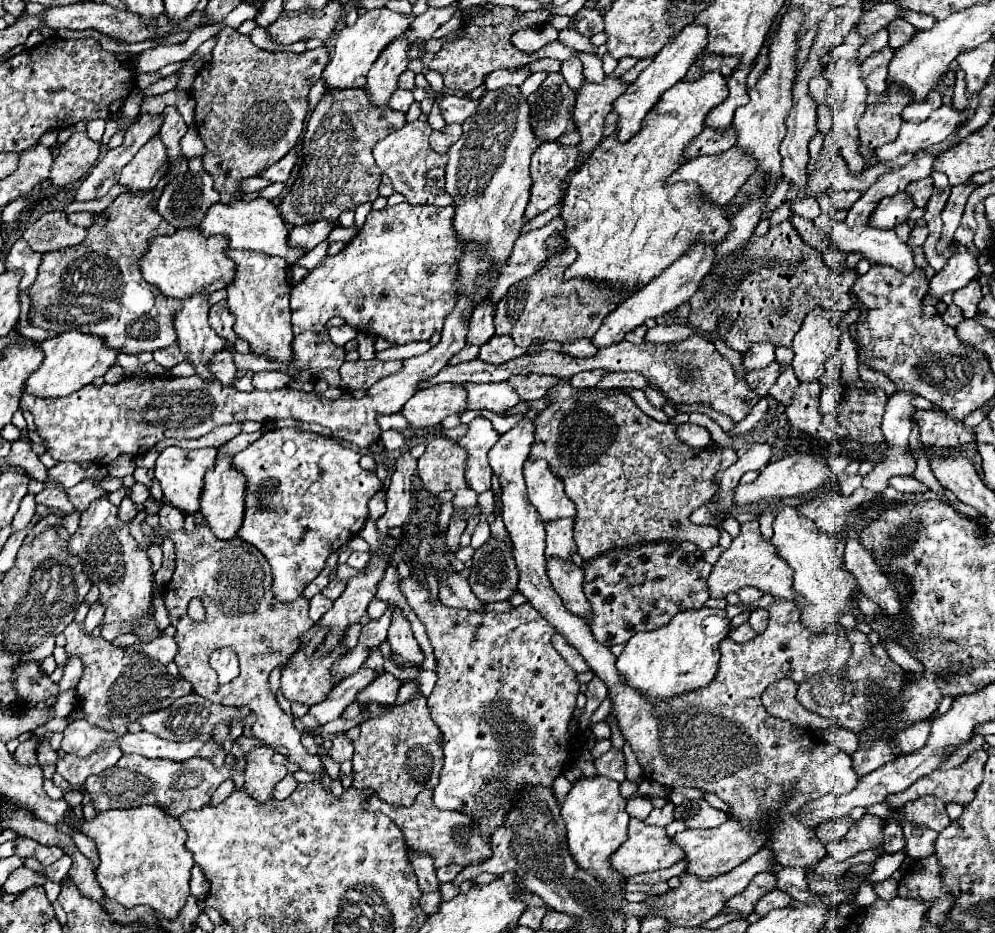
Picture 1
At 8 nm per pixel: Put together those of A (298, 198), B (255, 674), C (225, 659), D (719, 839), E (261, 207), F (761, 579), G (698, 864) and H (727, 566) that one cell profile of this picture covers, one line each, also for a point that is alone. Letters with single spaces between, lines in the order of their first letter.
A
B
C
D G
E
F H

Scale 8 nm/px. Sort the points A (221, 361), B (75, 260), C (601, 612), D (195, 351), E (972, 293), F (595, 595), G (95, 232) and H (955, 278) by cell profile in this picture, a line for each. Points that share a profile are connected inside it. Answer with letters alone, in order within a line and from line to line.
A
B G
C F
D
E
H

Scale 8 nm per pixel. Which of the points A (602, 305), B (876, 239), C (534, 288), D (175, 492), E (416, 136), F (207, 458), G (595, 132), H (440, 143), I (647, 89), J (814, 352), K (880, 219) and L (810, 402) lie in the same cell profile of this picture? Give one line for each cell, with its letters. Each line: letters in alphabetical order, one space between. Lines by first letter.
A C
B
D F
E
G
H
I
J
K
L

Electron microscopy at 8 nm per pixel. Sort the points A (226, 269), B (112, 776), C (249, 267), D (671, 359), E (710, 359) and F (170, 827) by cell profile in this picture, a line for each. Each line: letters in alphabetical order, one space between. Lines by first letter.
A
B
C
D E
F

